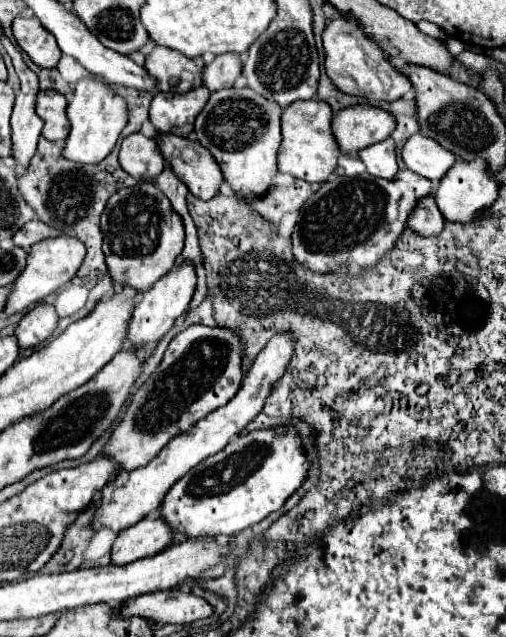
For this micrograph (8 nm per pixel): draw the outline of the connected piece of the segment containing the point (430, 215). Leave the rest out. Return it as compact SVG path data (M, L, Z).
M432 195L424 197L418 201L418 207L414 209L414 213L408 219L408 229L412 229L414 233L422 235L422 237L434 237L440 235L444 229L444 217L438 211L438 205L434 201Z

